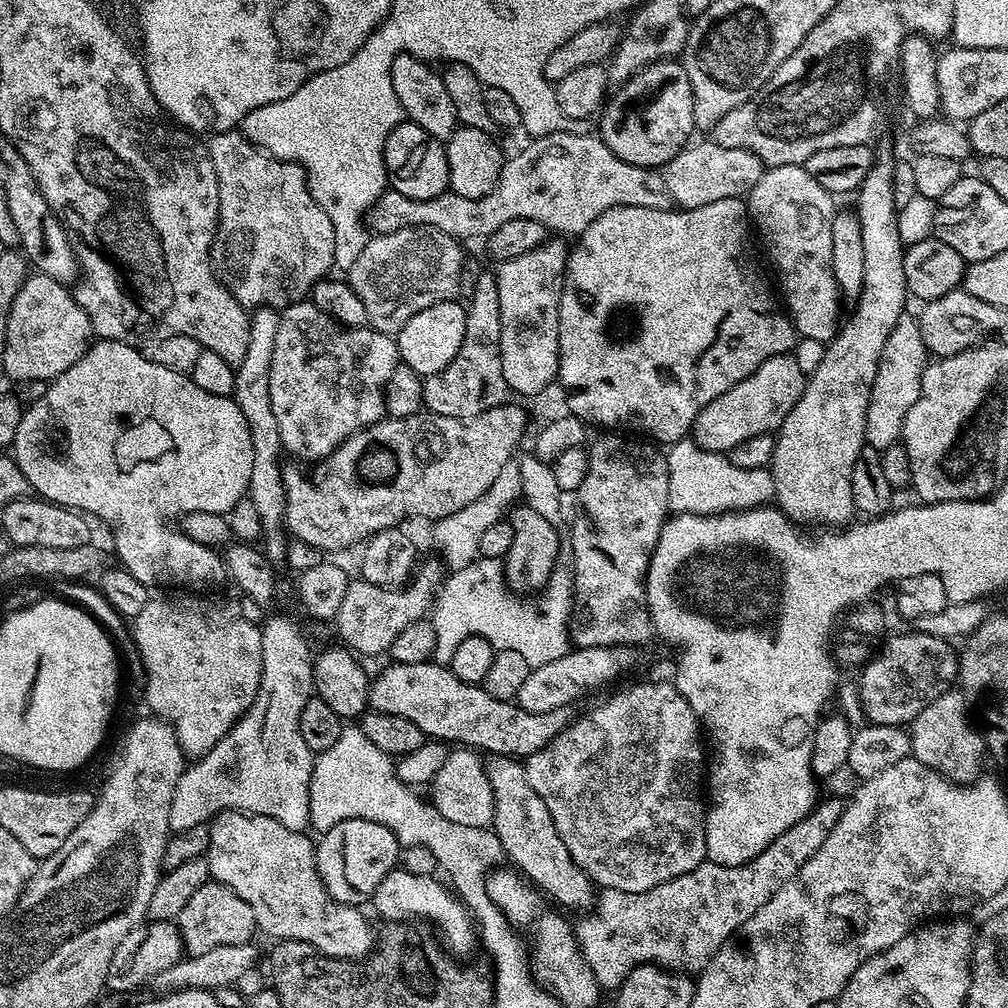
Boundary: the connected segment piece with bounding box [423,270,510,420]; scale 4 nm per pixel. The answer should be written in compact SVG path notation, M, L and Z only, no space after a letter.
M484 270L475 283L474 294L466 300L466 338L450 366L446 370L438 370L438 374L423 377L424 408L434 414L442 414L442 418L458 418L469 420L486 410L494 410L499 404L509 399L510 389L506 382L506 374L502 374L502 314L498 306L498 282L495 271Z

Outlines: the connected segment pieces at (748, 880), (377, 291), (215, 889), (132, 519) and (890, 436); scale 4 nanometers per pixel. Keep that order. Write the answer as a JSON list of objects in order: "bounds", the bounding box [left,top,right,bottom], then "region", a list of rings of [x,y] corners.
[{"bounds":[575,799,845,989],"region":[[[821,799],[812,812],[790,826],[758,858],[746,862],[742,866],[723,868],[721,864],[705,862],[699,864],[690,874],[682,874],[670,882],[662,882],[662,886],[654,886],[645,892],[621,892],[620,904],[604,904],[597,910],[589,911],[580,921],[575,921],[576,941],[580,943],[580,952],[590,966],[594,978],[601,989],[619,989],[622,981],[632,973],[639,964],[656,964],[674,972],[698,974],[714,958],[714,954],[724,944],[735,937],[740,927],[760,909],[766,906],[772,897],[798,870],[811,858],[814,850],[826,842],[826,834],[834,830],[838,818],[842,814],[845,801]]]},{"bounds":[346,228,466,334],"region":[[[407,228],[385,236],[373,235],[367,246],[357,256],[351,257],[346,282],[362,298],[362,306],[368,315],[367,323],[380,332],[395,334],[418,314],[418,310],[426,310],[426,306],[434,306],[443,300],[453,299],[459,290],[458,276],[466,255],[461,241],[450,234],[442,234],[442,230],[433,228]]]},{"bounds":[178,882,258,956],"region":[[[215,882],[201,886],[191,896],[190,902],[186,902],[186,907],[178,917],[178,927],[185,953],[189,956],[206,954],[206,950],[215,950],[218,946],[249,943],[253,939],[252,935],[258,932],[254,910],[250,910],[250,906],[246,906],[246,902],[242,902],[234,890]]]},{"bounds":[11,339,254,565],"region":[[[97,339],[83,358],[74,362],[74,366],[70,366],[70,370],[66,370],[51,381],[45,394],[31,401],[23,409],[11,451],[14,453],[16,465],[22,470],[22,474],[26,474],[29,489],[37,497],[49,500],[51,504],[61,504],[64,508],[79,510],[89,517],[97,516],[112,527],[112,540],[116,543],[117,561],[121,565],[127,560],[140,560],[140,516],[144,516],[144,512],[168,512],[168,522],[175,521],[185,512],[227,514],[235,506],[236,501],[241,499],[242,494],[247,493],[250,469],[254,466],[254,446],[250,446],[250,426],[246,426],[246,418],[242,418],[242,410],[238,410],[232,396],[206,394],[202,386],[193,382],[191,375],[178,370],[166,370],[166,366],[150,362],[139,347],[123,344],[117,340],[102,339]]]},{"bounds":[865,314,930,444],"region":[[[905,314],[900,317],[894,330],[890,330],[890,338],[886,338],[886,346],[882,346],[882,358],[878,358],[878,374],[874,374],[874,386],[870,390],[870,402],[866,410],[865,441],[880,442],[876,440],[884,440],[883,442],[888,444],[901,443],[903,420],[906,418],[910,406],[914,406],[914,402],[918,402],[920,397],[922,374],[930,363],[930,353],[922,342],[919,323],[913,317],[911,320],[910,316]]]}]

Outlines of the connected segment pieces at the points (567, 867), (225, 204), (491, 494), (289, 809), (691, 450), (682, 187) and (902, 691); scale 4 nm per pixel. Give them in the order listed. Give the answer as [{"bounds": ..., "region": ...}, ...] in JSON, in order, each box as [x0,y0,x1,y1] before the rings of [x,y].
[{"bounds":[486,755,594,909],"region":[[[493,755],[486,767],[490,786],[494,790],[494,818],[491,827],[500,839],[500,845],[504,847],[505,857],[509,861],[512,859],[511,863],[549,901],[557,900],[561,909],[591,909],[594,891],[592,880],[580,869],[578,862],[570,858],[570,850],[566,850],[566,842],[562,842],[554,826],[554,818],[550,818],[550,810],[546,810],[546,802],[534,794],[534,786],[530,786],[530,778],[526,778],[523,763],[510,756]]]},{"bounds":[206,130,338,310],"region":[[[233,130],[231,132],[218,132],[211,137],[212,141],[207,141],[206,147],[210,158],[214,162],[214,170],[218,174],[218,190],[220,191],[220,219],[216,222],[216,237],[212,243],[212,266],[216,269],[224,285],[234,294],[234,298],[246,309],[255,310],[261,306],[283,310],[289,308],[291,304],[299,304],[311,293],[314,285],[329,275],[332,263],[338,260],[336,250],[336,231],[322,206],[314,202],[314,198],[308,189],[308,175],[300,165],[292,160],[279,160],[269,156],[263,148],[250,143],[245,138],[243,131]]]},{"bounds":[431,462,522,572],"region":[[[510,462],[506,466],[502,466],[498,478],[494,478],[494,486],[490,486],[490,490],[486,490],[486,494],[482,494],[482,498],[474,498],[474,502],[470,502],[470,506],[462,506],[462,510],[437,520],[431,525],[432,540],[436,543],[437,550],[440,551],[438,556],[445,569],[457,572],[462,570],[462,566],[470,566],[470,562],[480,559],[483,532],[489,526],[494,526],[494,522],[505,519],[509,509],[521,499],[521,490],[522,474],[518,474],[516,462]]]},{"bounds":[168,615,314,833],"region":[[[269,615],[265,619],[260,628],[260,637],[262,638],[262,678],[258,686],[258,694],[254,698],[254,702],[241,716],[226,735],[223,736],[213,746],[205,756],[199,757],[195,762],[189,763],[185,767],[184,772],[178,778],[178,786],[174,786],[174,794],[170,798],[170,818],[168,819],[168,827],[173,833],[182,830],[190,830],[190,826],[198,826],[199,824],[208,824],[215,817],[217,812],[249,812],[252,816],[265,816],[266,818],[274,818],[278,822],[282,822],[282,826],[286,826],[295,832],[304,832],[310,824],[310,782],[312,781],[312,766],[314,763],[314,754],[306,746],[306,742],[302,738],[302,730],[298,730],[298,718],[302,714],[302,706],[306,706],[306,702],[314,695],[314,685],[312,682],[312,665],[314,663],[314,648],[308,645],[306,637],[300,633],[300,628],[288,616],[272,616]]]},{"bounds":[667,438,776,516],"region":[[[685,438],[667,449],[668,473],[670,474],[670,494],[668,507],[676,514],[694,514],[695,516],[716,516],[720,512],[742,512],[745,508],[759,508],[767,505],[776,495],[774,478],[768,468],[743,468],[734,466],[734,462],[725,453],[702,450],[695,440]]]},{"bounds":[662,142,766,209],"region":[[[711,142],[696,143],[685,146],[662,169],[668,196],[677,209],[710,206],[710,202],[718,202],[718,198],[747,197],[765,172],[766,166],[758,158],[758,154],[750,154],[750,150],[727,148]]]},{"bounds":[858,630,958,726],"region":[[[905,630],[901,636],[892,636],[880,648],[880,653],[873,655],[859,669],[860,672],[860,690],[858,697],[863,712],[863,719],[869,724],[881,724],[882,726],[908,726],[911,725],[912,719],[934,698],[938,698],[943,692],[949,691],[957,683],[957,665],[958,652],[949,641],[944,640],[941,636],[931,636],[925,632],[914,632]]]}]

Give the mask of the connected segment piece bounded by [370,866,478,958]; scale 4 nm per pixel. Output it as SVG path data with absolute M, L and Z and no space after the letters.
M397 866L372 891L371 907L376 907L377 914L385 916L388 922L412 922L417 919L415 916L429 920L440 931L439 939L453 957L468 956L472 947L478 944L478 928L473 913L468 911L463 900L447 883L439 884L438 881L436 876L410 874L405 868Z

